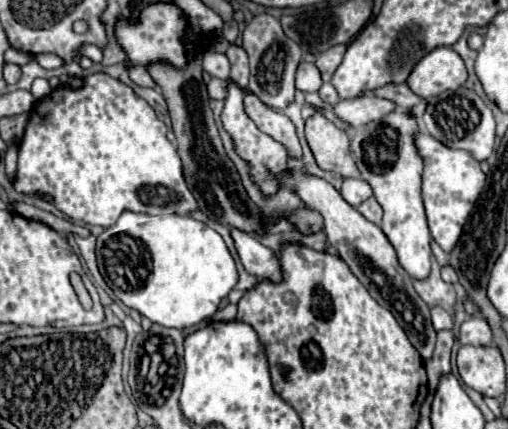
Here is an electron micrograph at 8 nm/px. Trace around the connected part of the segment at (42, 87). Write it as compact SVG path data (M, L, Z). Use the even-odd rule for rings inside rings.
M35 79L33 81L33 87L31 87L31 93L33 93L35 99L43 99L45 95L49 95L51 93L51 87L49 87L47 79Z

